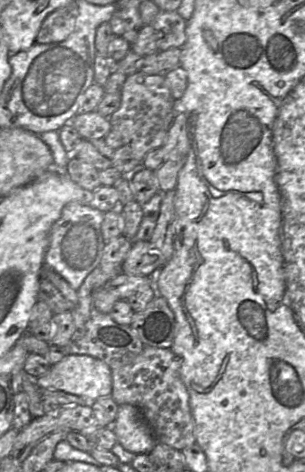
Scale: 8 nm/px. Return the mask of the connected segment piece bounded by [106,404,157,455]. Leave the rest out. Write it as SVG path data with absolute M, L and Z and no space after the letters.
M130 404L119 405L114 423L106 427L112 427L117 442L136 455L149 454L157 443L141 412Z

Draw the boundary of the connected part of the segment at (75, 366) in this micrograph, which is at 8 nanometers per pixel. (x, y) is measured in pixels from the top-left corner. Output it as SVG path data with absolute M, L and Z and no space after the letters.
M66 355L37 379L41 389L58 389L88 400L112 394L112 372L100 359L89 355Z

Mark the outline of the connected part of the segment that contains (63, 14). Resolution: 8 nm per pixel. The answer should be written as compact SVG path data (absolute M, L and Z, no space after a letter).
M75 1L55 9L43 20L35 42L47 44L65 40L73 32L77 16L78 7Z

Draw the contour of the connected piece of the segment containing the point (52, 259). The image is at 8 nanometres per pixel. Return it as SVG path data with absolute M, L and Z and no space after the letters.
M69 202L61 212L60 218L54 222L49 233L49 246L45 254L45 265L56 271L68 284L78 292L87 275L99 266L105 240L102 234L104 212L92 207L87 202Z

